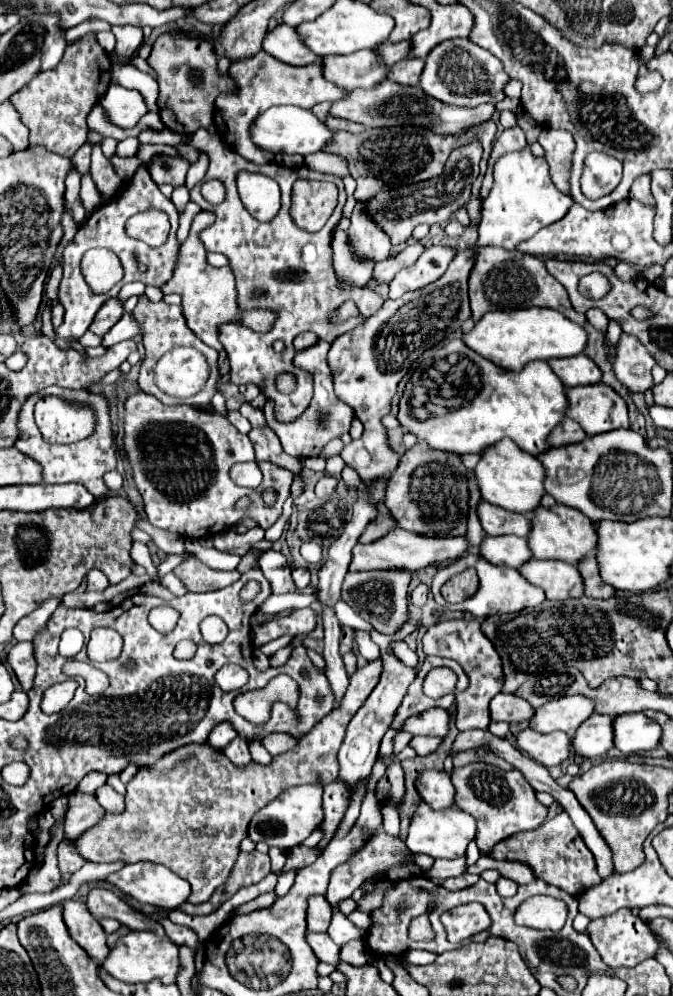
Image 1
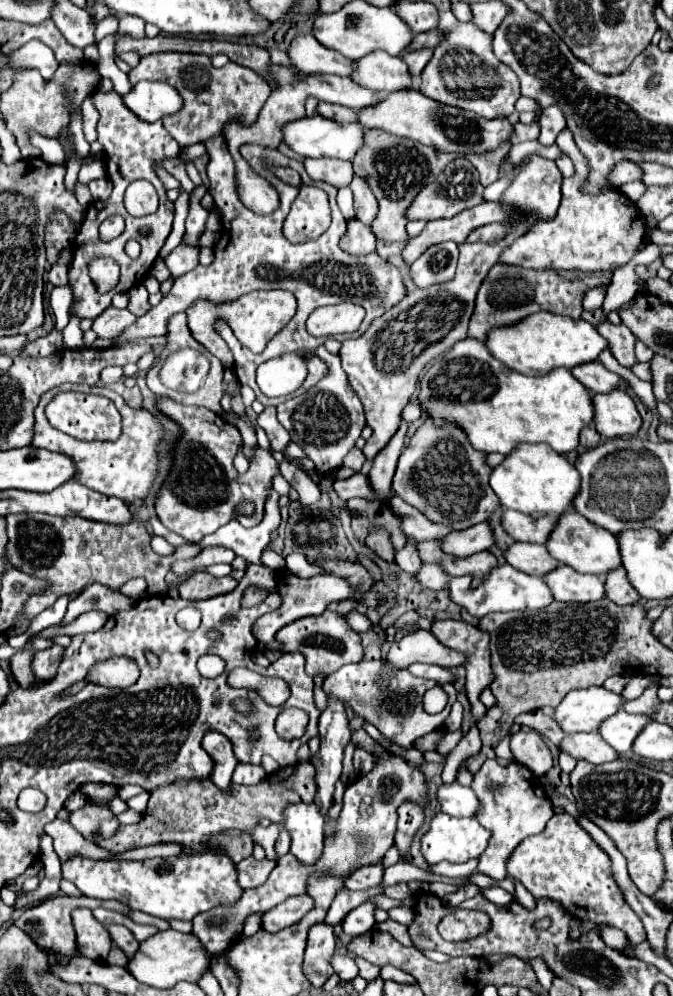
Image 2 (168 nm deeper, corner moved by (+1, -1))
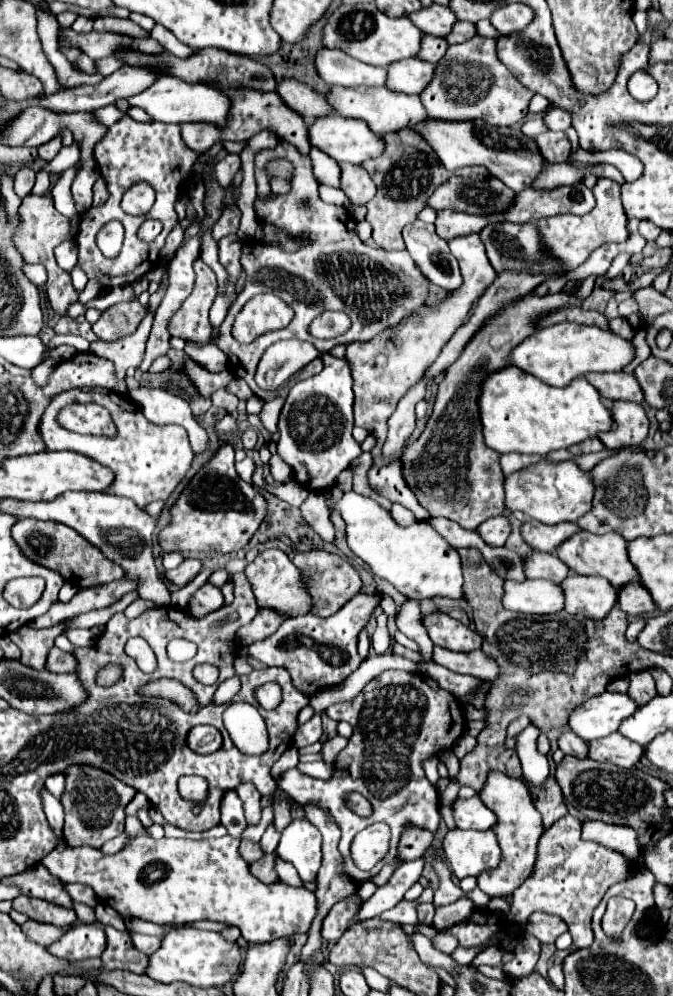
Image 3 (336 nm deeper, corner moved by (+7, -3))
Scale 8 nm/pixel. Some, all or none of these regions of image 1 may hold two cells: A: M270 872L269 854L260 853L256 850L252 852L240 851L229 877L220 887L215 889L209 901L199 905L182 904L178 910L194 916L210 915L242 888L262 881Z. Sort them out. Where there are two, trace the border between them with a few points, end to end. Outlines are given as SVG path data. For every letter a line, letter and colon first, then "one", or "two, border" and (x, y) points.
A: one

